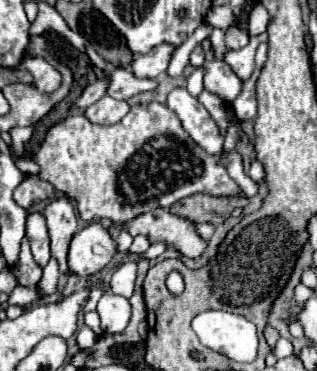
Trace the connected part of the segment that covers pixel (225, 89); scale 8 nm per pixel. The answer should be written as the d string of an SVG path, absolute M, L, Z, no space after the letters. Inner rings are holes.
M206 38L202 42L202 48L204 48L204 54L206 54L206 62L204 62L204 88L208 92L224 98L224 102L232 104L236 94L240 94L242 80L232 72L232 68L224 60L218 60L214 56L214 48L210 44L210 38Z

